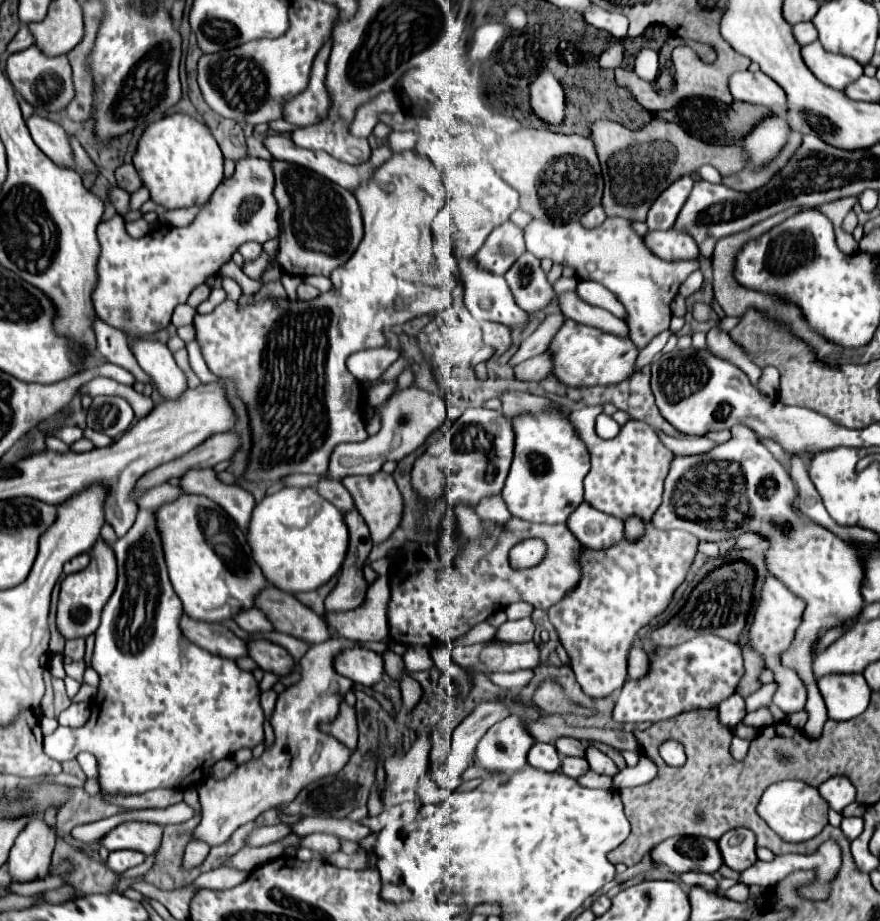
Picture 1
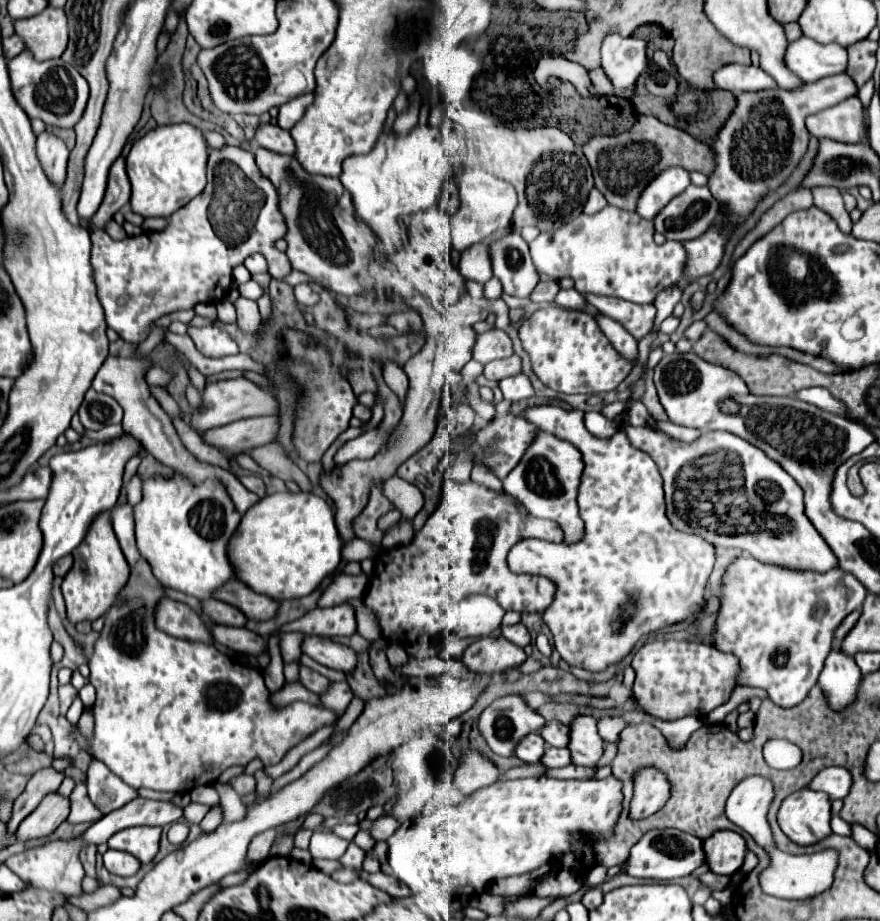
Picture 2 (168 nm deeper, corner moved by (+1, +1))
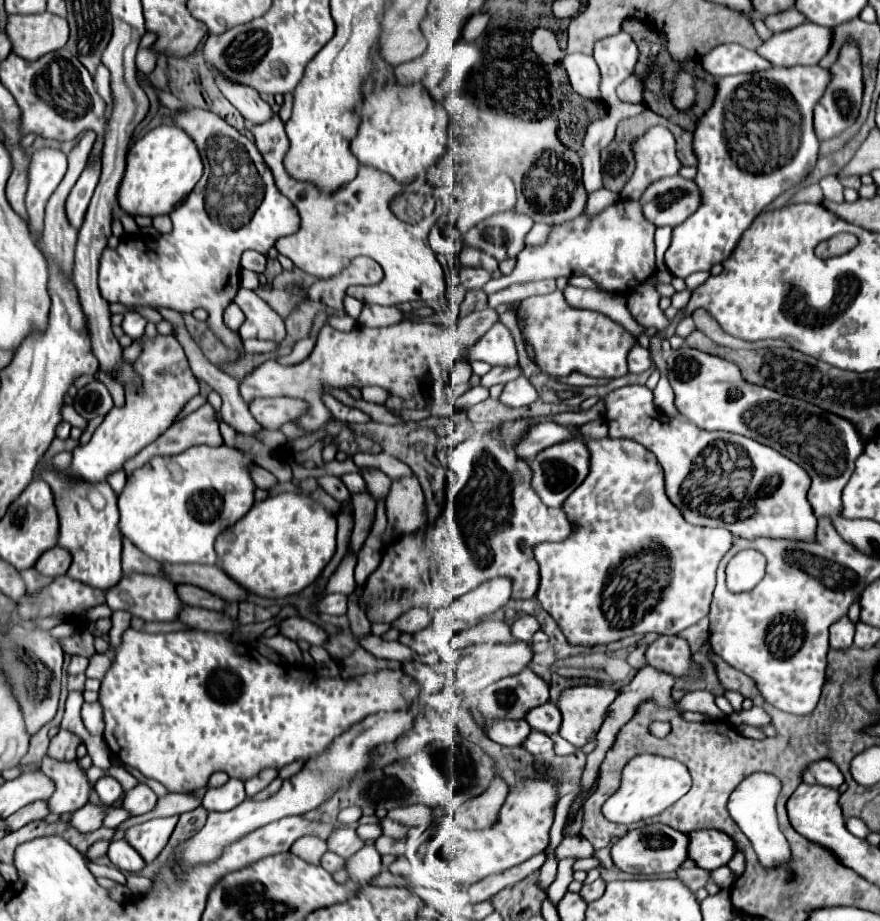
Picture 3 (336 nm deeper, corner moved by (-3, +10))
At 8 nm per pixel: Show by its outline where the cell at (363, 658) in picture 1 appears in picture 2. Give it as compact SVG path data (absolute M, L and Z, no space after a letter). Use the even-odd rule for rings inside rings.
M304 636L300 648L312 660L340 672L352 672L358 664L356 652L352 648L324 636Z

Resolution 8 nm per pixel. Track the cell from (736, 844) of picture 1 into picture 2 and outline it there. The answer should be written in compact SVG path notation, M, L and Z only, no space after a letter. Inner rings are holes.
M730 830L714 832L710 838L702 840L702 846L704 846L706 866L714 874L732 876L734 872L740 870L746 854L746 844L740 834Z

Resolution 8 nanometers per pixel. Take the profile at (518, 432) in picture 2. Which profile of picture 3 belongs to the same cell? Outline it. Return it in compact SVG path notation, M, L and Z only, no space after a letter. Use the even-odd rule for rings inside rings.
M536 421L524 433L524 437L516 443L516 455L518 455L518 459L528 461L540 449L546 449L548 445L554 445L554 443L560 443L566 439L570 439L570 433L566 427L556 425L554 421Z

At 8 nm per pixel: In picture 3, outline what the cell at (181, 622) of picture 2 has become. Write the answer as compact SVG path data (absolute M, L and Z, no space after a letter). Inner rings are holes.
M140 575L124 577L124 581L116 585L116 589L108 589L106 605L112 611L126 609L134 613L134 617L140 617L144 621L176 621L184 609L174 583L170 583L168 579L160 579L160 577L140 577Z

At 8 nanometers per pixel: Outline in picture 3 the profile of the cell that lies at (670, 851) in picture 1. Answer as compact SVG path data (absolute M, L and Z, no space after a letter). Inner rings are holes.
M652 823L638 827L634 831L628 831L614 847L612 847L612 859L618 869L632 873L632 875L660 875L660 873L672 873L682 867L682 863L688 859L688 845L690 839L686 833L664 825L664 823Z

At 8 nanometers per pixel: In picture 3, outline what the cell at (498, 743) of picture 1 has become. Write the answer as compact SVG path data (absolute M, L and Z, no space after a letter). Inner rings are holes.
M530 669L488 685L478 695L476 711L490 721L526 719L528 711L550 701L548 683Z

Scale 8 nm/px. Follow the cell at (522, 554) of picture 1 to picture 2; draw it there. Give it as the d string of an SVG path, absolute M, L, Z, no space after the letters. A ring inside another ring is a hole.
M538 406L524 414L524 418L540 430L550 432L560 440L568 440L580 450L584 470L580 478L578 506L580 518L586 524L586 536L582 542L572 546L566 546L563 542L555 544L536 538L526 539L510 550L508 566L512 572L546 576L556 584L554 602L542 614L544 624L554 636L554 646L570 666L598 672L620 662L642 636L680 624L688 618L696 618L706 608L704 592L716 562L716 550L710 542L696 534L674 530L666 518L662 478L654 460L634 448L624 432L616 432L606 440L592 436L584 426L582 416L584 412L580 410L568 412L558 406Z

